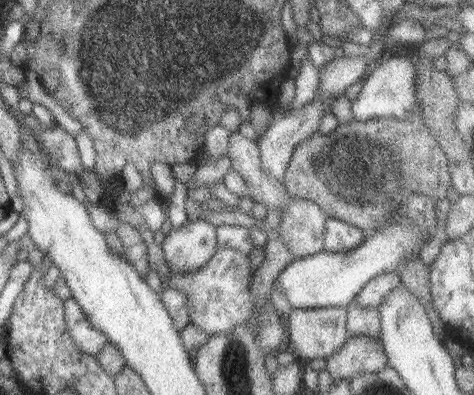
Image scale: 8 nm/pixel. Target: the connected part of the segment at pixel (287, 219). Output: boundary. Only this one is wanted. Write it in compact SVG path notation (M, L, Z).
M290 198L275 231L294 259L322 250L325 216L310 200Z

